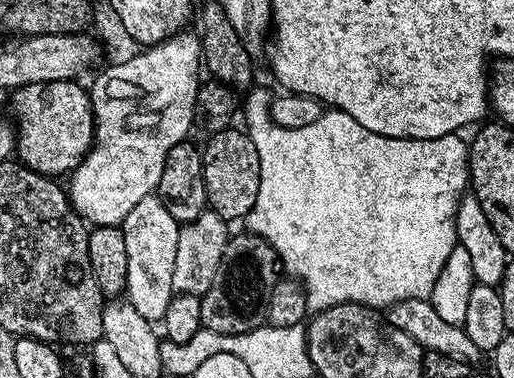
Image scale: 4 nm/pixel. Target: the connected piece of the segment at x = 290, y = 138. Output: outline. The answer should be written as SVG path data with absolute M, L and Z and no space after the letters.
M252 88L247 91L248 103L245 101L242 106L242 114L244 112L248 117L246 132L254 140L254 148L258 148L258 164L260 165L258 200L254 200L254 208L247 216L246 225L251 233L262 236L272 245L283 273L287 277L295 278L303 286L309 311L319 312L347 302L357 302L373 308L387 308L402 300L431 299L434 284L438 280L446 260L450 260L450 252L458 245L456 209L470 186L469 143L463 142L459 133L438 136L430 140L378 136L378 132L370 132L366 128L362 128L362 124L358 124L358 120L354 120L354 116L335 108L325 109L324 114L318 116L318 120L314 120L314 124L306 124L306 128L282 128L271 120L270 94L256 89Z

